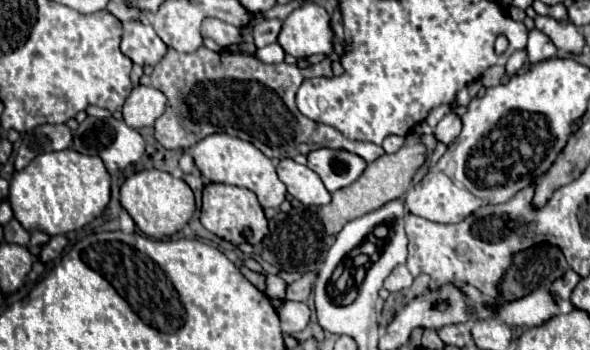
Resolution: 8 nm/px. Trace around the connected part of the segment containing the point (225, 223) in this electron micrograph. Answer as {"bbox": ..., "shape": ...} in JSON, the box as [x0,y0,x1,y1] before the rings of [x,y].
{"bbox":[200,183,268,245],"shape":[[[208,183],[204,187],[202,197],[202,215],[200,223],[214,235],[218,235],[224,241],[230,241],[234,245],[250,243],[258,245],[268,233],[268,219],[264,217],[264,211],[256,199],[256,195],[248,189],[234,187],[234,185],[220,185],[220,183]]]}

